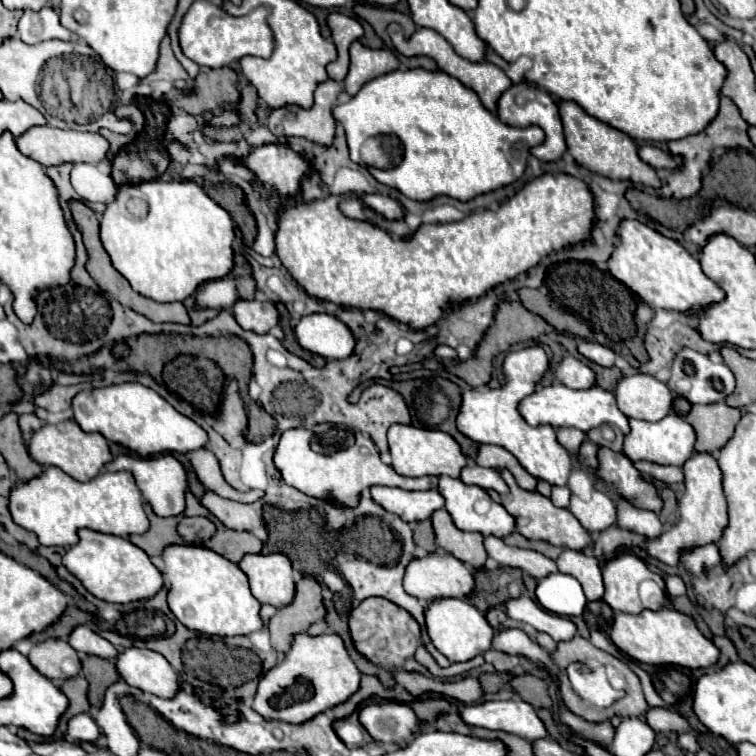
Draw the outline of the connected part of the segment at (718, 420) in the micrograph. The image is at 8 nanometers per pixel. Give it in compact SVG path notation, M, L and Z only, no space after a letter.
M725 402L717 404L695 404L685 420L693 426L697 434L695 450L717 454L733 436L735 424L741 418L741 410L727 406Z

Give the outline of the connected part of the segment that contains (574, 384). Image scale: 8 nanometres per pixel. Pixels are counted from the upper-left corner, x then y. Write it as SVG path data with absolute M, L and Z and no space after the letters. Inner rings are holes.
M565 352L563 362L559 364L559 368L555 370L555 376L561 384L565 384L567 388L573 388L573 390L589 390L589 388L597 386L595 372L585 362L573 358L567 352Z

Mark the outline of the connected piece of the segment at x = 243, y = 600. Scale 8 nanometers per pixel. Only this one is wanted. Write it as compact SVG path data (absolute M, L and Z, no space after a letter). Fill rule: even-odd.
M167 546L163 552L165 578L171 582L169 588L169 608L177 620L197 632L217 634L217 636L245 636L263 628L259 618L261 604L251 594L245 572L215 554L205 546Z

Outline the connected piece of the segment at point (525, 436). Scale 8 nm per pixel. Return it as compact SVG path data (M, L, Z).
M539 344L511 352L506 356L503 369L513 370L513 374L505 374L507 382L499 388L471 388L463 392L461 412L457 418L457 430L477 444L495 444L509 450L519 464L535 478L541 478L553 486L565 486L571 472L571 456L557 442L555 430L547 424L529 426L525 418L519 414L519 402L535 392L537 382L549 370L549 358Z

